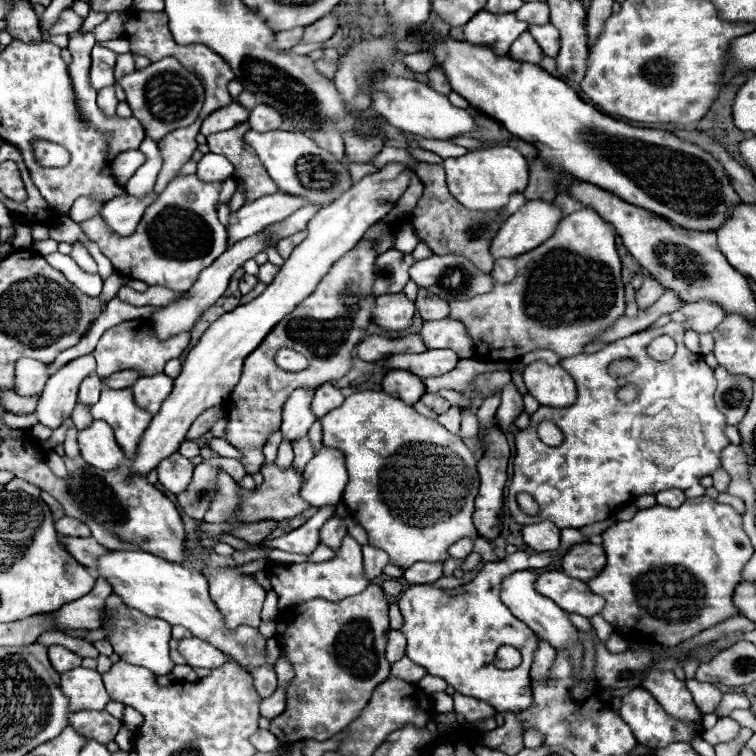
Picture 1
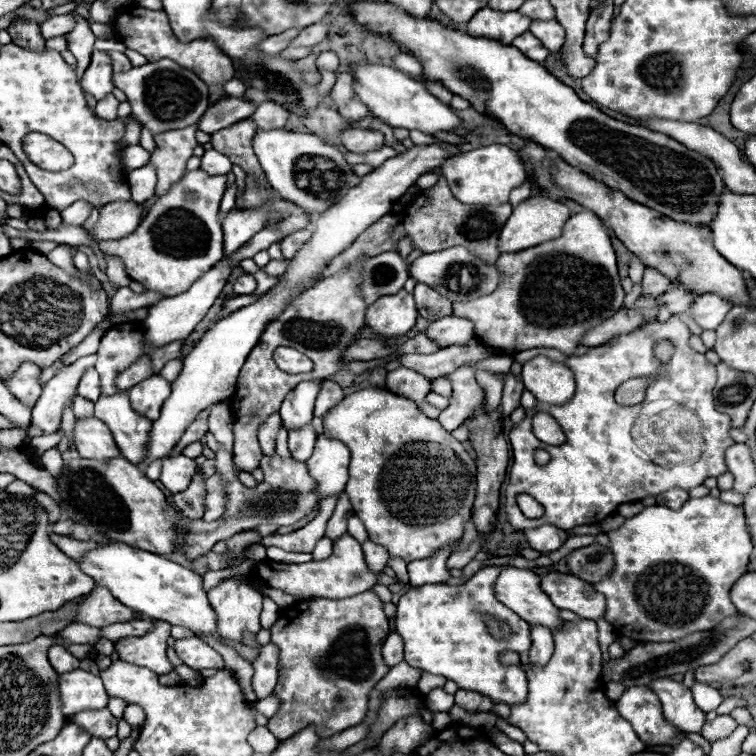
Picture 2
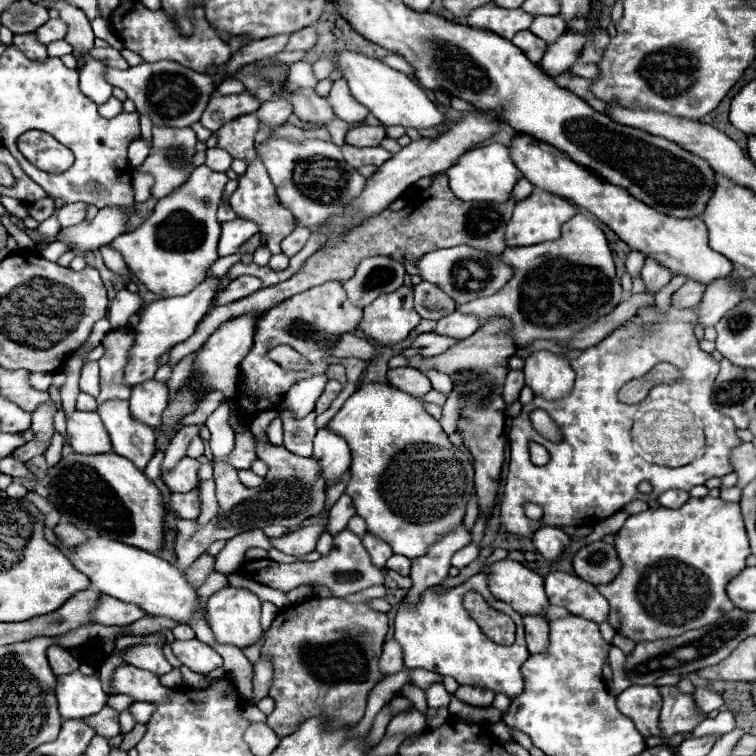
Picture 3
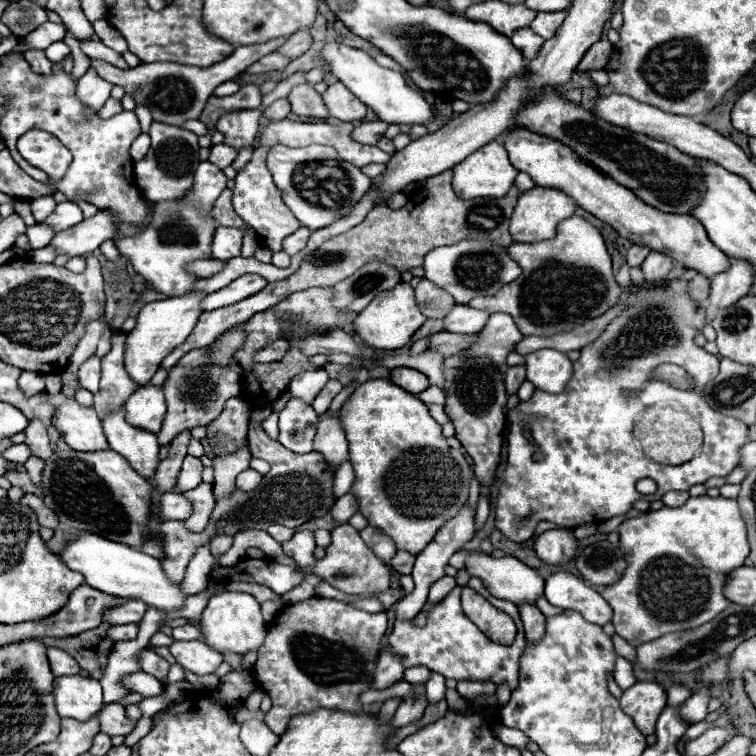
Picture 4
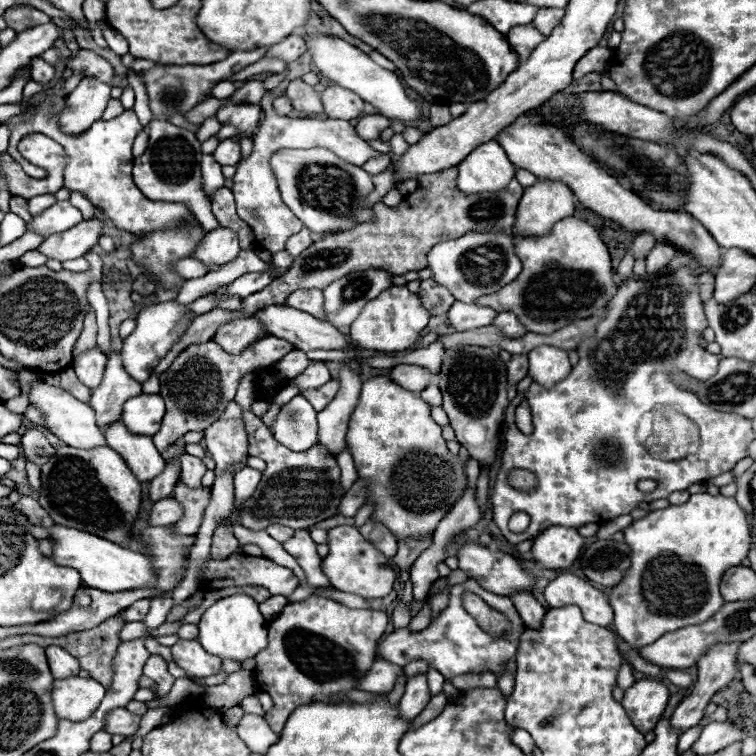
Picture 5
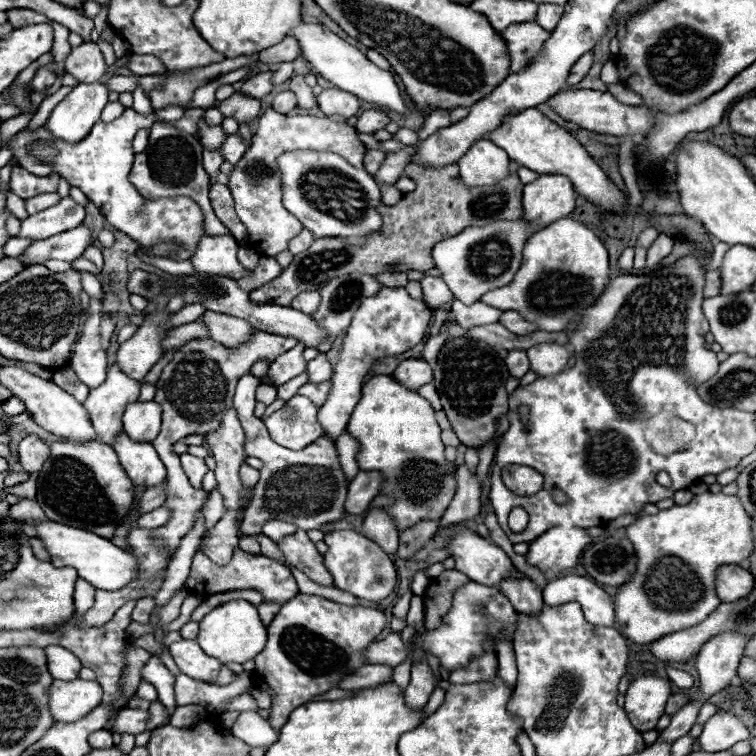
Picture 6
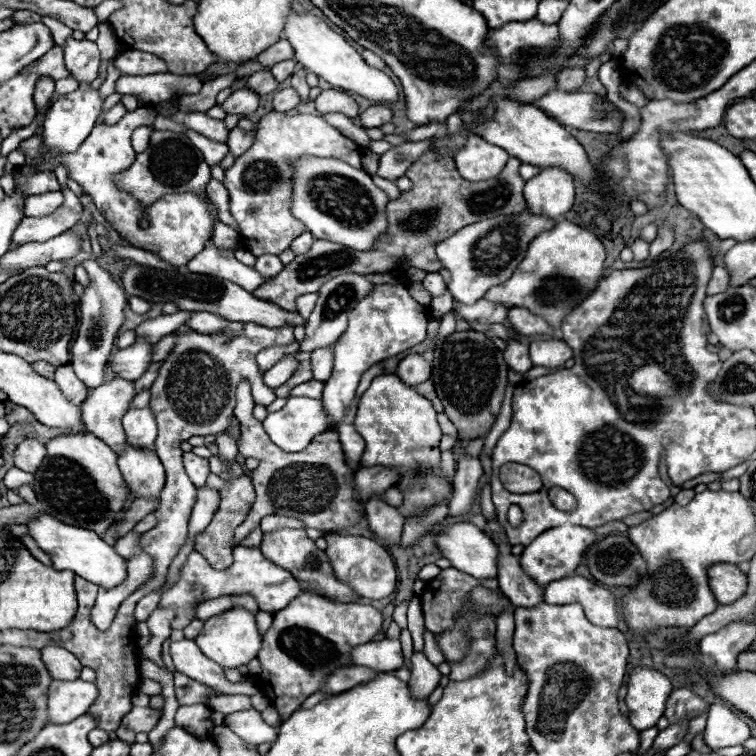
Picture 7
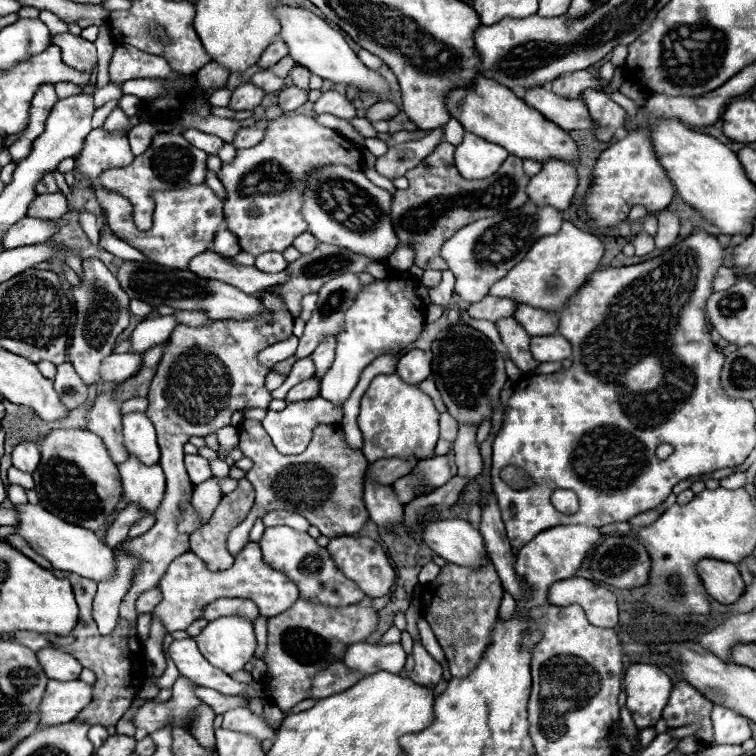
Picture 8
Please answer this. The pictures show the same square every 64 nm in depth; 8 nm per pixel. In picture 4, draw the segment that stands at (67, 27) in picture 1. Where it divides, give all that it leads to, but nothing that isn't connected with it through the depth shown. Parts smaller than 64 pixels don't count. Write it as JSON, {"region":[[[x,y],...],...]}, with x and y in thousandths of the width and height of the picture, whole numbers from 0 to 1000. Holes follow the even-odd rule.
{"region":[[[58,29],[56,34],[50,34],[48,40],[42,40],[40,45],[29,48],[29,53],[24,56],[21,63],[16,63],[13,69],[19,71],[32,71],[32,66],[61,66],[66,58],[77,56],[85,50],[85,37],[79,32],[71,29]]]}

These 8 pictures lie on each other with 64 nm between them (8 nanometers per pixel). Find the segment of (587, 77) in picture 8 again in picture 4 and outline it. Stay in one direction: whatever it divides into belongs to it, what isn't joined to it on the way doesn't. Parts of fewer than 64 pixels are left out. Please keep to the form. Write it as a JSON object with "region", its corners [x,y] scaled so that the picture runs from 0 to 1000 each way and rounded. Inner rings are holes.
{"region":[[[794,53],[794,56],[783,58],[783,63],[767,79],[762,95],[772,98],[778,93],[796,93],[804,82],[804,71],[810,71],[810,58],[804,53]]]}

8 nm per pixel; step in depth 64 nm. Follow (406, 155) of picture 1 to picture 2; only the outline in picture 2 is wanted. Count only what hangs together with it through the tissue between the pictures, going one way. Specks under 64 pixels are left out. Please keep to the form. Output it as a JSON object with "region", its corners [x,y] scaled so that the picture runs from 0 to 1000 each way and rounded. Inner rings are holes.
{"region":[[[508,193],[508,196],[503,196],[503,198],[489,198],[487,204],[466,204],[466,201],[460,201],[458,198],[458,214],[460,217],[489,217],[489,220],[495,220],[495,222],[500,222],[500,220],[505,220],[513,209],[521,209],[521,206],[526,206],[526,201],[521,198],[521,196],[513,196],[513,193]]]}

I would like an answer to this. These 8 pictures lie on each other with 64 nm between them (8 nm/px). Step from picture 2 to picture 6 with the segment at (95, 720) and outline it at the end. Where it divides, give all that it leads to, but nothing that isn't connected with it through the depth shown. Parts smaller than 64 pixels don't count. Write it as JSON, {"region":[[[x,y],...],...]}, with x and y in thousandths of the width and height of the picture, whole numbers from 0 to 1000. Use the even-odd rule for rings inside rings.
{"region":[[[164,937],[156,942],[151,955],[151,968],[169,968],[169,971],[185,971],[193,966],[196,958],[196,942],[190,939],[175,939]]]}

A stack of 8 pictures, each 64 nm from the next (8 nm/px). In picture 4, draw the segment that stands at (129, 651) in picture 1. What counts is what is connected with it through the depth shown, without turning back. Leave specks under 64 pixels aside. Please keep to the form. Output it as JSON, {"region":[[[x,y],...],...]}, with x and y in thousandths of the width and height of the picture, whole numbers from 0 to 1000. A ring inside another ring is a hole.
{"region":[[[196,857],[185,865],[185,881],[188,881],[188,889],[201,892],[214,905],[217,905],[217,899],[222,894],[222,886],[225,886],[225,878],[214,868],[204,865],[204,860],[196,860]]]}

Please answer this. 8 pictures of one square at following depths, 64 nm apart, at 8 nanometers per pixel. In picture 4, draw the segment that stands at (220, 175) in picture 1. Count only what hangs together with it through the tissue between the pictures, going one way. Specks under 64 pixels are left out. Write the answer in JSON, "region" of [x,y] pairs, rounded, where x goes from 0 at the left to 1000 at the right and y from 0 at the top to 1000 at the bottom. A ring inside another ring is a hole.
{"region":[[[286,190],[286,193],[280,193],[275,212],[296,225],[299,220],[304,220],[312,212],[312,206],[315,206],[315,201],[307,198],[307,193],[302,193],[302,190]]]}

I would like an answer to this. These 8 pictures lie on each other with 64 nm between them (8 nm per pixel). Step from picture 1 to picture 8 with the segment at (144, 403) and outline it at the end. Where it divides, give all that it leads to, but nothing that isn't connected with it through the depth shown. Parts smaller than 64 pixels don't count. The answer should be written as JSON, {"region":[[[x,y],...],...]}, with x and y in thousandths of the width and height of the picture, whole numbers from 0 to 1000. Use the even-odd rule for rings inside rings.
{"region":[[[169,548],[161,553],[161,577],[169,601],[180,601],[185,611],[209,611],[212,593],[206,585],[206,569],[193,548]]]}

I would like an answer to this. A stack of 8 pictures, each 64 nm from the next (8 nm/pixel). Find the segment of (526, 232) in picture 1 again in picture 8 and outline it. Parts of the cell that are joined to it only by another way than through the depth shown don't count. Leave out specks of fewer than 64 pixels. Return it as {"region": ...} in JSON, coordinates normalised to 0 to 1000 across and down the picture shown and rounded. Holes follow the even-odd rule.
{"region":[[[725,212],[714,230],[704,233],[698,243],[698,262],[712,272],[733,272],[749,278],[765,246],[765,228],[759,217],[746,212]]]}

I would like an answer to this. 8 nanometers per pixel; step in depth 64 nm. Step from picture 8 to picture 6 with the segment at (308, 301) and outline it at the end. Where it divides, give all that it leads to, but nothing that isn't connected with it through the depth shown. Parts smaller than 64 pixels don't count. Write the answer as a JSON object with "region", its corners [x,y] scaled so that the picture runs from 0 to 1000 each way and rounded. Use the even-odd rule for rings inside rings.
{"region":[[[399,386],[386,397],[386,407],[402,415],[415,415],[423,399],[423,386]]]}

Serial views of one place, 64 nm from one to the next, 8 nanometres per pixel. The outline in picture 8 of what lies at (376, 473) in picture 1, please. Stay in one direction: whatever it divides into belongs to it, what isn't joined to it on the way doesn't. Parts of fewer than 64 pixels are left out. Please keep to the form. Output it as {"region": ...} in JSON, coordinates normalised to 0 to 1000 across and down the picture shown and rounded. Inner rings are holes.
{"region":[[[503,495],[492,503],[476,532],[474,563],[481,577],[479,598],[487,611],[519,603],[550,603],[553,608],[563,608],[574,601],[574,587],[579,582],[579,556],[582,545],[574,540],[569,524],[553,516],[553,511],[537,508],[526,495]]]}

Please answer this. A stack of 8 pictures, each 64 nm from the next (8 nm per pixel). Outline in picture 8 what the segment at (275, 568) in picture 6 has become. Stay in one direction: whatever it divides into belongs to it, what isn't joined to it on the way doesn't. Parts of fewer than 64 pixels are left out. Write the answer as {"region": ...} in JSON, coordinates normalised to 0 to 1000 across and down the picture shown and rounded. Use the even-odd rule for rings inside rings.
{"region":[[[331,717],[312,735],[310,746],[302,754],[288,754],[288,757],[278,757],[259,733],[246,730],[222,749],[220,759],[212,767],[212,778],[217,791],[204,804],[201,812],[212,817],[212,823],[222,836],[246,833],[254,823],[265,820],[270,804],[288,791],[328,791],[341,802],[344,815],[354,817],[381,807],[381,802],[386,802],[386,796],[394,791],[394,778],[389,775],[389,770],[378,759],[352,749],[344,735],[344,722],[336,717]]]}

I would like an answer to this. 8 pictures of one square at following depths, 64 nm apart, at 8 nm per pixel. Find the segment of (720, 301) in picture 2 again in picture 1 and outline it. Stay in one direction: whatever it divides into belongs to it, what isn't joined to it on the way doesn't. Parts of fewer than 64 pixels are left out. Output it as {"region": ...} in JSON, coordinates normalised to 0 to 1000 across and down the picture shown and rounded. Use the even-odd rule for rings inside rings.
{"region":[[[937,397],[907,402],[902,407],[902,413],[907,415],[907,426],[905,426],[907,437],[918,437],[923,442],[942,439],[960,421],[958,407],[947,405],[947,399],[937,399]]]}

